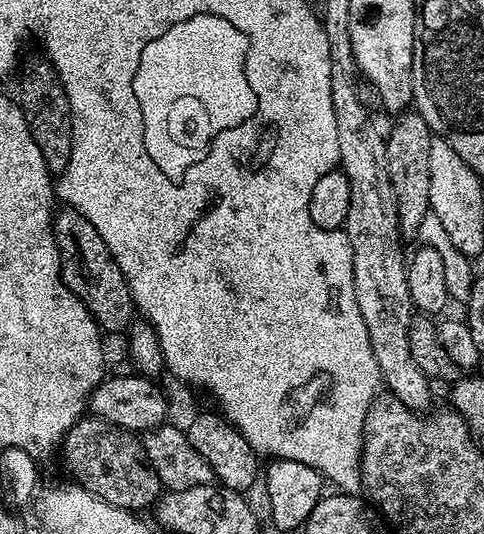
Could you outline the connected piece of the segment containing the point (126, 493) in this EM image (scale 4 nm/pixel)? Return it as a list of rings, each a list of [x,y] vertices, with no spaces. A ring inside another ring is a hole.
[[[83,416],[65,433],[65,441],[59,447],[59,454],[65,457],[65,466],[74,474],[76,485],[91,491],[107,504],[115,504],[115,508],[123,508],[134,512],[142,512],[154,505],[163,493],[163,487],[155,468],[151,468],[151,460],[147,460],[147,452],[143,448],[141,438],[134,431],[124,430],[107,420],[96,416]]]

